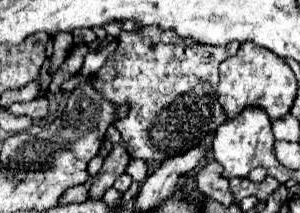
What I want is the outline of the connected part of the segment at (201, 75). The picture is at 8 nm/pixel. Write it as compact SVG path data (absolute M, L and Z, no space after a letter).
M144 26L138 32L122 30L118 40L120 42L116 52L112 52L106 58L104 66L94 74L92 84L102 92L106 100L112 100L114 104L128 104L128 116L114 122L114 126L122 134L122 140L126 142L128 154L132 158L142 158L146 162L152 160L162 162L168 156L186 152L196 144L204 144L210 148L216 128L226 122L226 114L216 98L218 66L222 60L238 52L240 42L210 46L210 44L200 44L192 38L180 38L172 30L162 32L160 28L148 28L148 26Z

